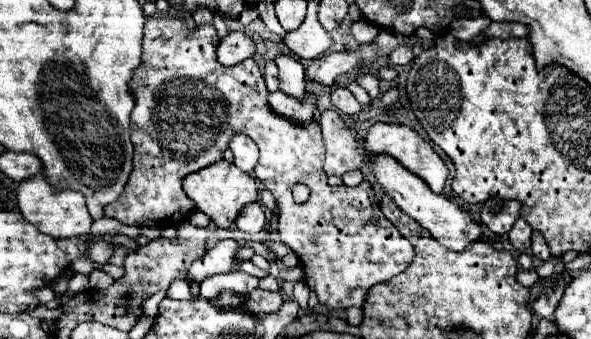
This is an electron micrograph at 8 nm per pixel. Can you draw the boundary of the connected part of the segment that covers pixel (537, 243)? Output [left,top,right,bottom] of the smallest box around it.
[532,232,552,260]

